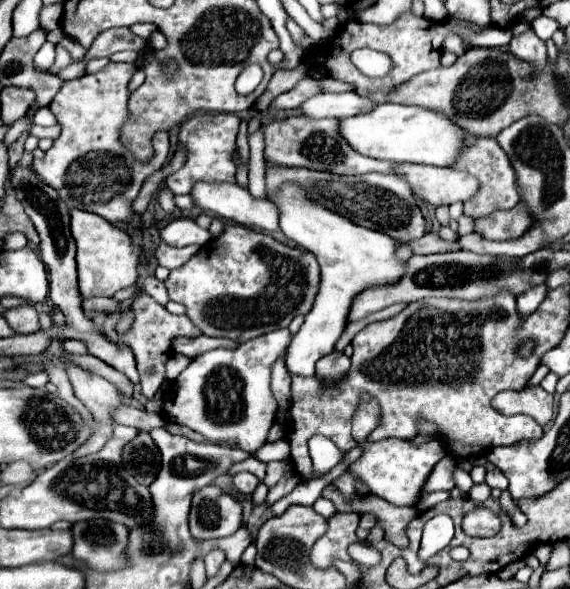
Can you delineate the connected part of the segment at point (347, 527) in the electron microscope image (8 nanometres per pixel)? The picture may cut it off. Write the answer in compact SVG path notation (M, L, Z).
M335 513L329 519L329 531L313 545L311 561L319 561L323 567L329 567L333 557L349 561L347 545L355 541L355 529L357 513Z

